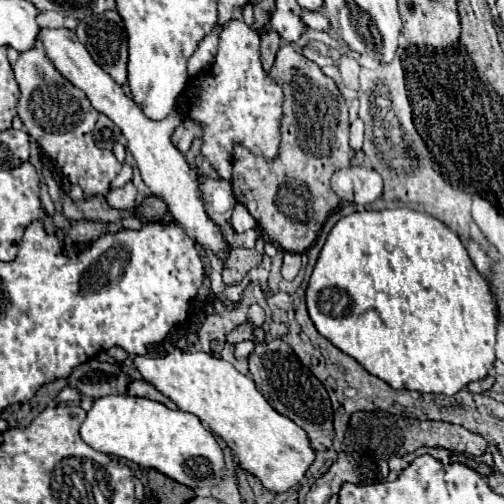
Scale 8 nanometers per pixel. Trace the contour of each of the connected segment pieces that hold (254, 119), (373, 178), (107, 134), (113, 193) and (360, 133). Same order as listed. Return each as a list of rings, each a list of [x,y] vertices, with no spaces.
[[[232,20],[224,26],[220,34],[220,46],[212,70],[206,70],[192,78],[192,84],[186,90],[188,102],[192,102],[192,108],[188,108],[188,116],[192,116],[202,128],[202,154],[214,164],[214,168],[220,172],[220,178],[230,180],[232,174],[232,150],[234,142],[240,142],[248,150],[260,150],[264,158],[274,158],[278,154],[280,144],[280,118],[282,118],[282,88],[264,72],[260,62],[260,36],[248,28],[242,20]]]
[[[350,166],[336,170],[330,184],[342,200],[362,206],[382,196],[382,176],[366,166]]]
[[[100,114],[98,122],[96,122],[96,128],[94,128],[94,142],[100,146],[100,148],[108,148],[112,150],[112,146],[118,142],[118,138],[122,136],[120,128],[104,114]]]
[[[128,182],[124,188],[116,188],[116,190],[110,190],[108,196],[106,196],[108,204],[112,208],[134,208],[134,200],[136,200],[136,186],[132,182]]]
[[[358,118],[350,126],[350,146],[358,152],[362,150],[362,140],[364,140],[364,122]]]

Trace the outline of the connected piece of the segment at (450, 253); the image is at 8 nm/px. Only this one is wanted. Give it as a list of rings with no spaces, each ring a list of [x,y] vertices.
[[[412,208],[362,210],[362,212],[354,212],[350,216],[340,218],[334,224],[334,228],[330,230],[330,234],[326,238],[326,244],[320,250],[320,256],[316,260],[314,272],[312,272],[308,288],[306,288],[306,306],[308,306],[308,314],[314,322],[314,326],[318,328],[318,332],[326,340],[330,340],[344,354],[352,356],[356,362],[360,362],[372,376],[378,376],[380,380],[388,382],[396,390],[408,388],[408,390],[416,390],[416,392],[422,392],[422,394],[428,394],[428,392],[456,394],[468,382],[482,380],[494,364],[494,332],[496,332],[498,310],[496,310],[496,302],[492,300],[490,284],[474,268],[474,264],[472,264],[466,248],[462,246],[458,234],[454,234],[446,224],[432,218],[430,214],[420,214]]]

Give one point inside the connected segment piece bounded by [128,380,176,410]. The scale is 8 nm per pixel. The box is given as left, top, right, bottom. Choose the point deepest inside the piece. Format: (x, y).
(140, 388)

